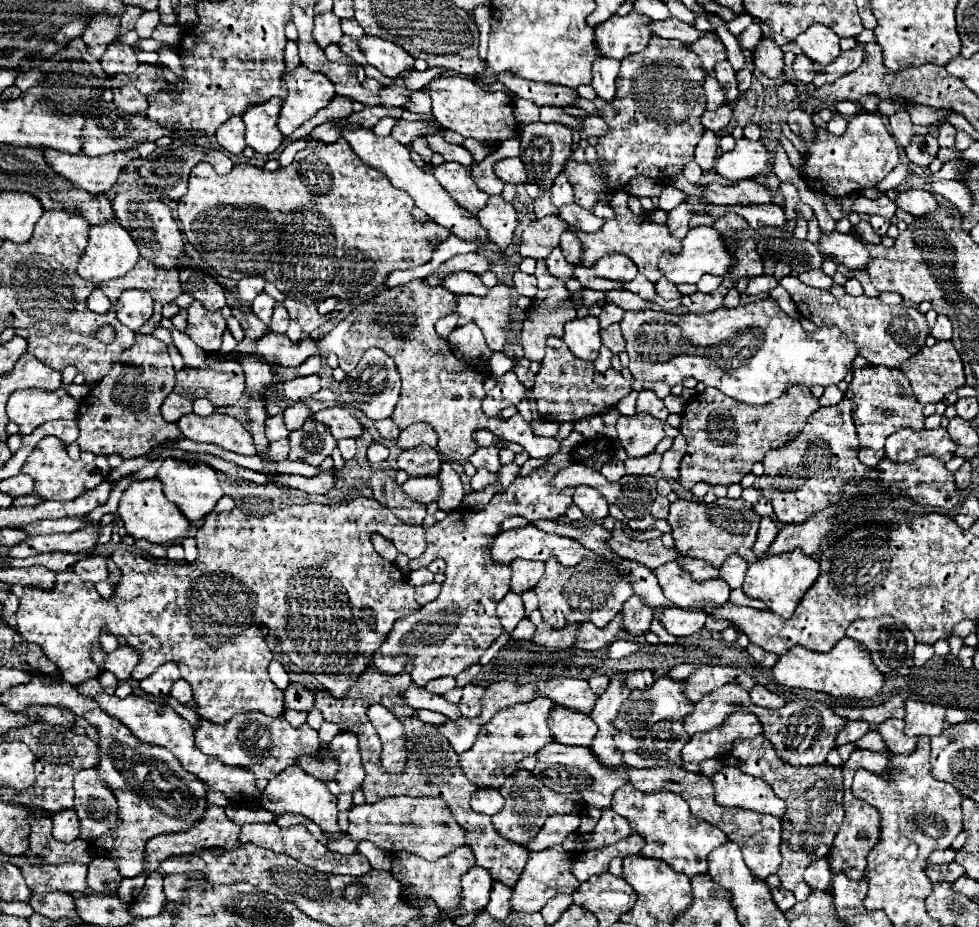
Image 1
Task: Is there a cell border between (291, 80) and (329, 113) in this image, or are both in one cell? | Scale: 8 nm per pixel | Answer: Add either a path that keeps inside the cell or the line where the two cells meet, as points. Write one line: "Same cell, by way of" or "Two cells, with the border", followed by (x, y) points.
Two cells, with the border (288, 141), (289, 137), (299, 127), (302, 127), (302, 124), (305, 124), (319, 111), (326, 109), (326, 106), (331, 104), (331, 101), (337, 95)

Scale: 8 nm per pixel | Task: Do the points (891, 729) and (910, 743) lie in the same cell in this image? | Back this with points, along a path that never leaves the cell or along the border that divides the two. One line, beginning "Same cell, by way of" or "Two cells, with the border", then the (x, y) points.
Same cell, by way of (900, 739)

